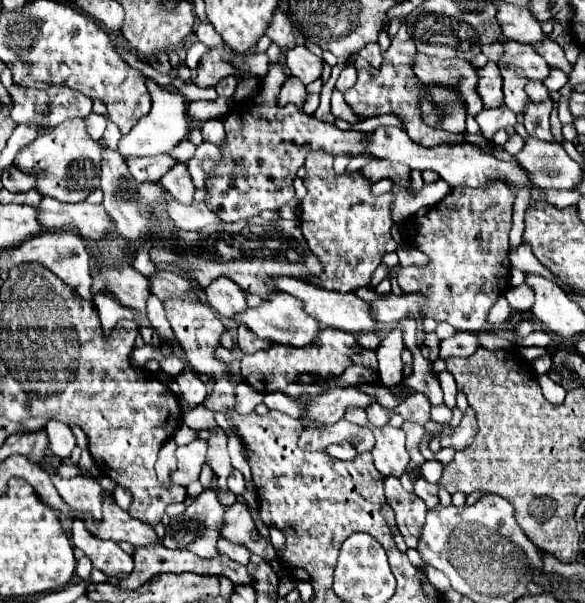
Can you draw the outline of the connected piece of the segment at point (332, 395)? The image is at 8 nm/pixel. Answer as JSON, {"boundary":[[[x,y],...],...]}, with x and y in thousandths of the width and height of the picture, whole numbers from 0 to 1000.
{"boundary":[[[564,643],[561,650],[526,660],[513,657],[520,667],[526,667],[526,693],[544,697],[550,703],[578,700],[595,677],[629,677],[643,667],[643,660],[622,653],[612,643]]]}

